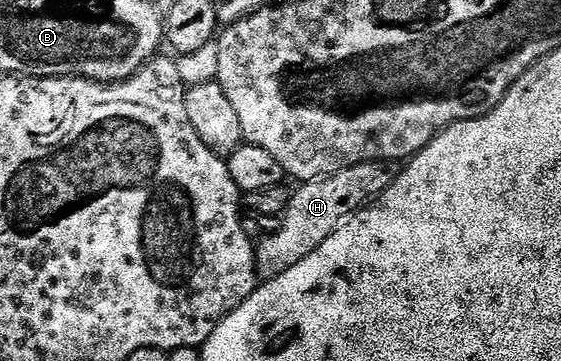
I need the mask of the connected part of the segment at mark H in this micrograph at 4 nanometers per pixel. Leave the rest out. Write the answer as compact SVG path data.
M363 163L342 169L325 179L309 179L299 184L300 188L292 191L292 199L288 202L280 228L273 235L255 244L256 273L261 280L267 281L286 273L286 269L298 265L302 257L310 257L322 241L330 233L338 229L338 225L346 217L360 210L369 201L378 198L392 184L394 171L391 166L382 163Z

